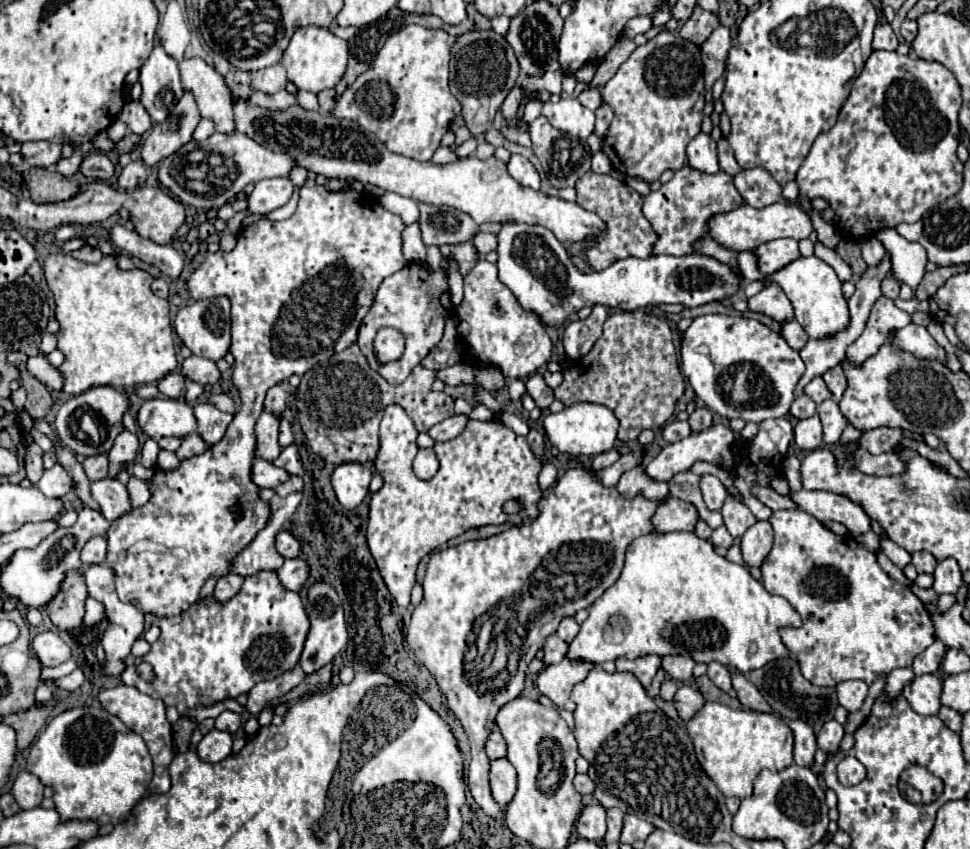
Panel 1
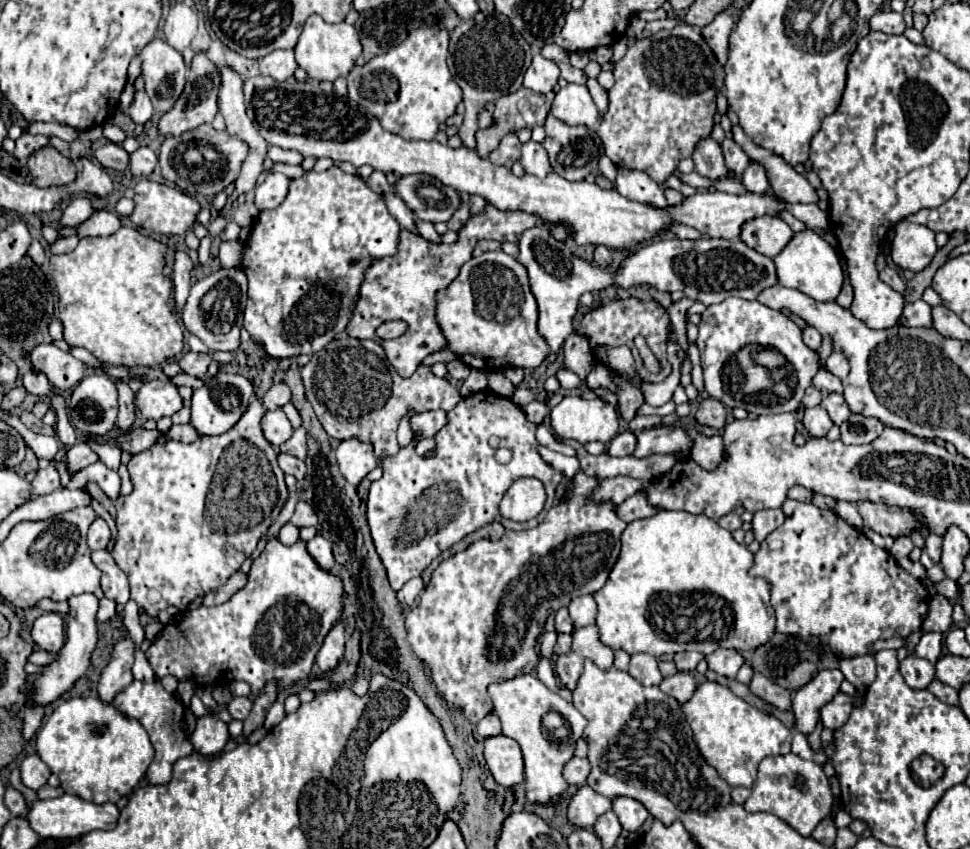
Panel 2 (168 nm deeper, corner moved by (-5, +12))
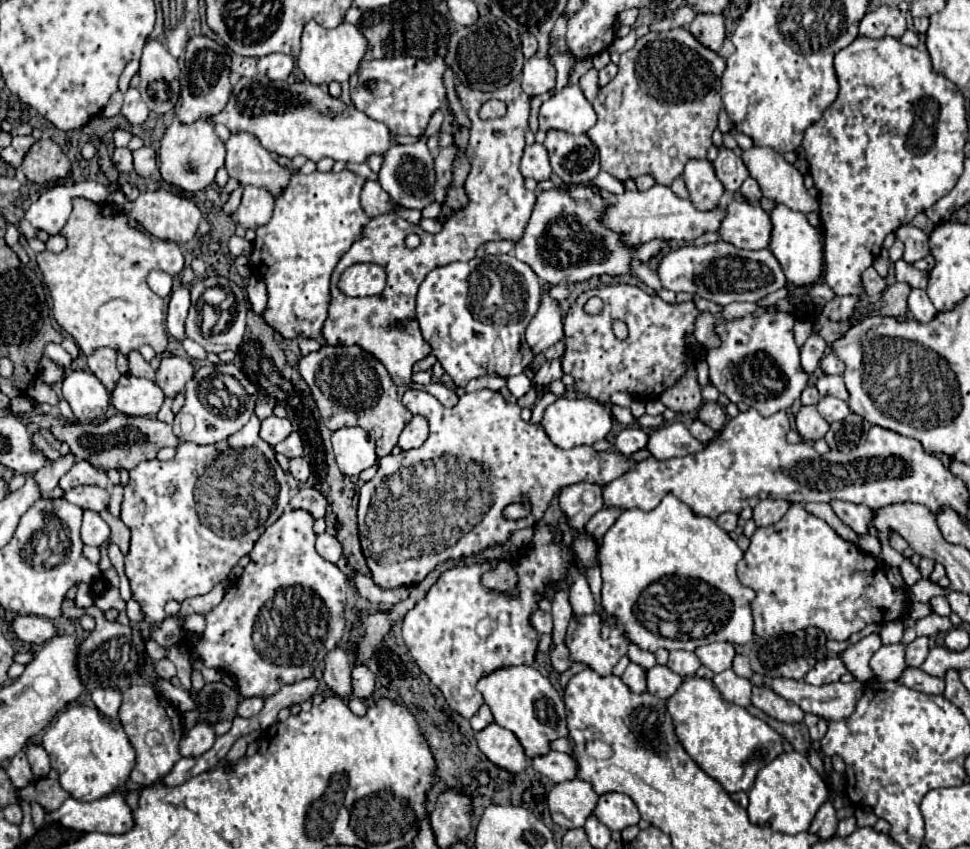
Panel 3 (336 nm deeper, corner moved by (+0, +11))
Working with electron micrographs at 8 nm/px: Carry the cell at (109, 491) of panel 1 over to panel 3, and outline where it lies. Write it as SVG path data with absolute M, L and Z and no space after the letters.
M77 461L63 477L61 477L61 489L69 491L73 487L79 487L79 485L97 485L97 487L107 487L109 479L107 479L107 473L103 471L97 471L95 467L91 467L91 463L87 461Z

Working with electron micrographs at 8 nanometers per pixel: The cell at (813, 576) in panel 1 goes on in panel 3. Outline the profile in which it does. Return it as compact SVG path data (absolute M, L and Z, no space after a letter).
M795 503L791 505L791 509L783 515L781 521L777 521L775 525L769 525L769 527L757 527L757 531L753 533L751 537L751 545L749 549L745 551L743 559L739 561L737 565L737 575L739 575L739 581L747 587L751 587L755 591L755 599L751 601L751 609L753 609L753 619L755 619L755 633L759 637L771 637L771 635L781 635L781 633L791 633L791 631L799 631L799 629L807 629L807 627L817 627L817 629L823 629L823 633L827 635L827 639L835 639L835 641L845 641L851 633L857 633L861 631L865 625L869 623L887 623L887 621L897 621L897 619L903 619L905 611L907 611L907 593L899 591L897 587L893 587L889 581L887 581L887 567L875 559L873 555L857 549L855 545L847 543L845 539L841 539L823 519L817 519L813 517L811 513L807 513L803 509L801 503Z

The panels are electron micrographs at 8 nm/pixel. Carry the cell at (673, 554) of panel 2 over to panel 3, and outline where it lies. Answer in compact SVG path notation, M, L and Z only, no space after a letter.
M665 495L663 501L651 509L651 511L641 511L641 509L631 509L631 511L623 511L619 515L619 519L609 527L609 531L603 535L601 545L599 545L599 567L601 567L601 577L603 577L603 607L605 613L603 617L611 621L613 615L617 615L627 631L627 637L639 645L645 651L657 651L659 647L673 651L673 649L685 649L685 651L695 651L695 647L713 643L713 641L729 641L733 645L745 645L751 641L753 637L753 617L751 617L751 601L755 597L755 591L741 585L737 579L737 563L743 557L743 551L737 547L737 543L721 529L717 527L717 523L709 517L697 517L683 501L679 501L675 495Z

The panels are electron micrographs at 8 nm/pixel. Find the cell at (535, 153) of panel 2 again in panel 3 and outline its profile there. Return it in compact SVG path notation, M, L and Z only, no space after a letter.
M529 145L525 147L523 159L521 159L521 173L523 177L533 177L535 181L545 181L551 177L551 165L549 155L543 145Z

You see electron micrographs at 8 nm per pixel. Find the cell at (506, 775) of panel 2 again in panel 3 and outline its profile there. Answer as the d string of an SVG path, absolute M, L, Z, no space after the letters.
M491 723L483 731L479 731L475 737L477 737L479 749L487 755L491 763L511 773L519 773L527 767L527 755L523 745L511 731L503 729L501 725Z

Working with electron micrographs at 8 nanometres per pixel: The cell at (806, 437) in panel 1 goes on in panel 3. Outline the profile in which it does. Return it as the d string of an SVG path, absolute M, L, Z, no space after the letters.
M801 407L795 415L797 431L805 441L817 441L827 433L829 423L819 415L817 407Z

